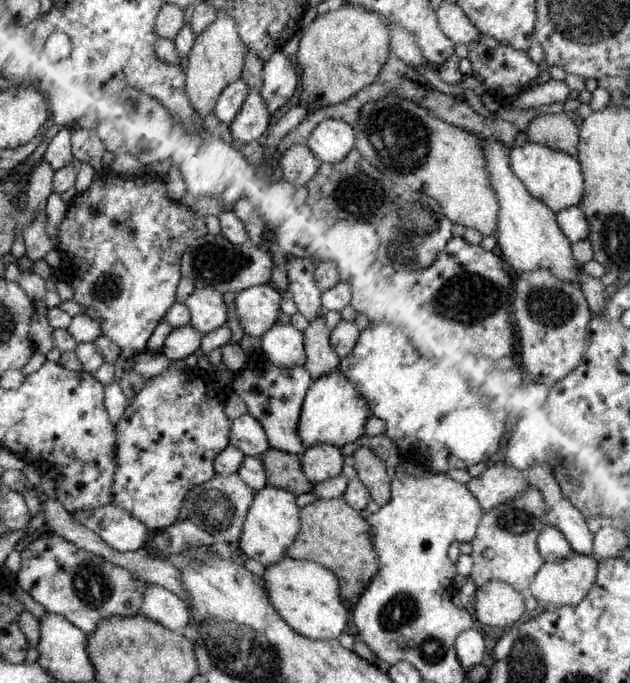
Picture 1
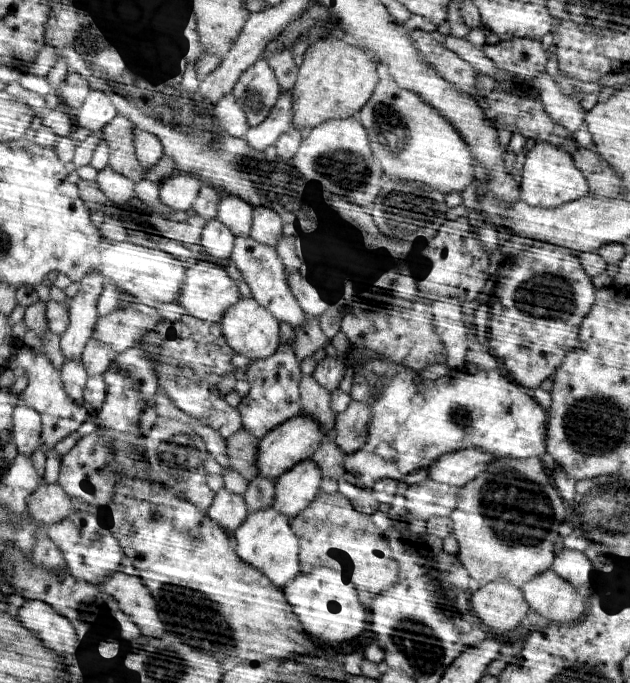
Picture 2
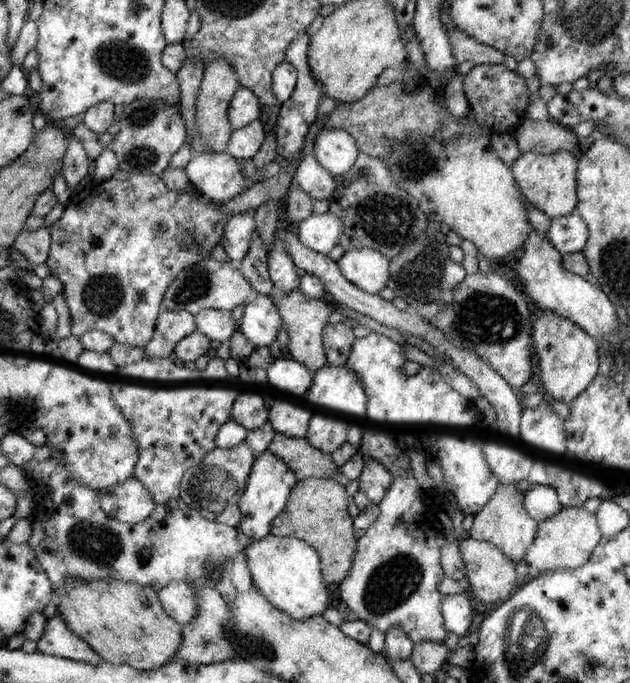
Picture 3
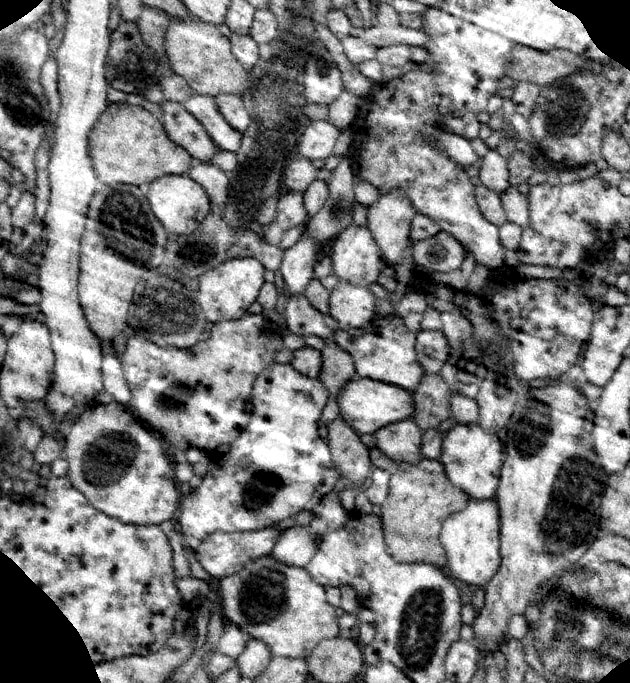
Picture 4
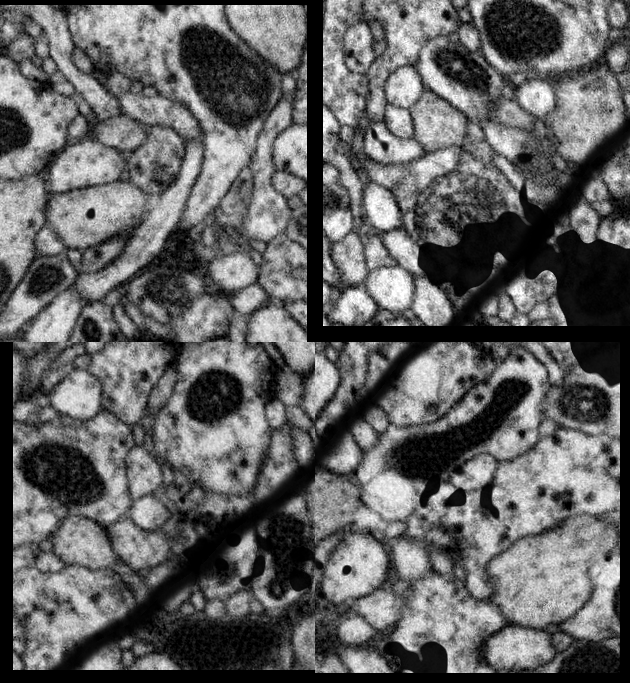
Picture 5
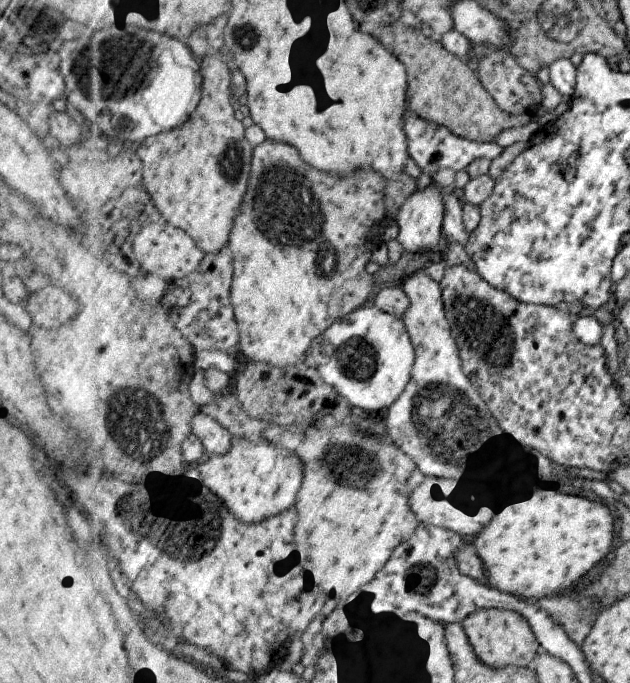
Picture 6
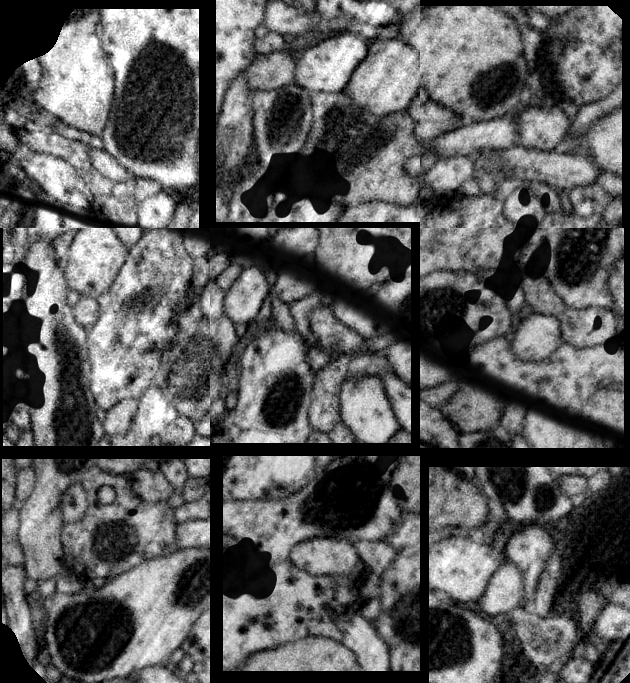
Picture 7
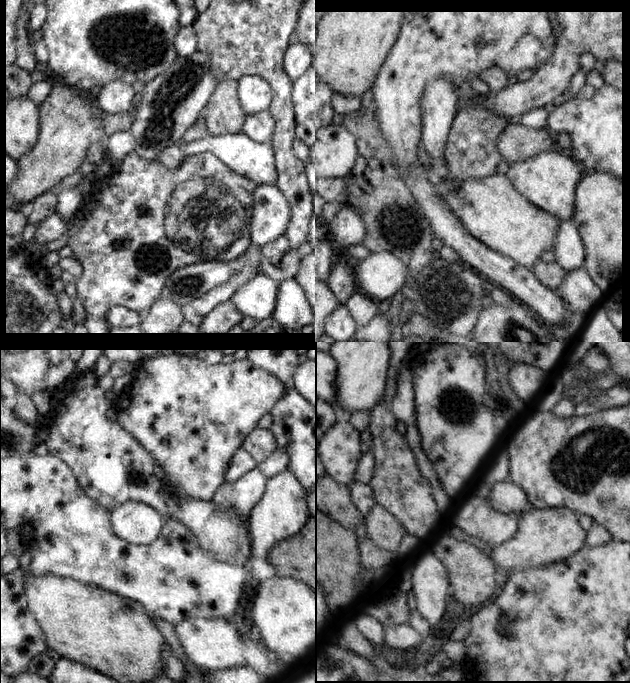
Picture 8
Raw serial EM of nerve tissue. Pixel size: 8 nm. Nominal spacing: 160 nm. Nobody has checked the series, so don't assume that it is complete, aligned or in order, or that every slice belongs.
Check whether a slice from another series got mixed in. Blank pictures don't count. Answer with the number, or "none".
6

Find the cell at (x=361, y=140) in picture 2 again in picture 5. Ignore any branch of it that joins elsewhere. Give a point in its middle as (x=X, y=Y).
(x=298, y=151)

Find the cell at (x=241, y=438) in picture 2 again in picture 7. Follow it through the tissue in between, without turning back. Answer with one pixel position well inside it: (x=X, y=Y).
(x=479, y=404)

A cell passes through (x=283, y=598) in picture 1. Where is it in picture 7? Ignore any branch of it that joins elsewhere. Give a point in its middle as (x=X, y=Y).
(x=457, y=569)

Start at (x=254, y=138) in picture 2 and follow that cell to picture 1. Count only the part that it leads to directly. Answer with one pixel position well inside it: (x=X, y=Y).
(x=280, y=80)

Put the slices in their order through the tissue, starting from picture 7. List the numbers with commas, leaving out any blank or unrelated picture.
7, 5, 8, 3, 1, 4, 2

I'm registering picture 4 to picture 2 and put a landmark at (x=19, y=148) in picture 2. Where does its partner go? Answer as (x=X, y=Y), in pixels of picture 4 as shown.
(x=425, y=6)

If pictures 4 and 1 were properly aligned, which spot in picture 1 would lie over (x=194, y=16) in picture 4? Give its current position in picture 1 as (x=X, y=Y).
(x=200, y=8)

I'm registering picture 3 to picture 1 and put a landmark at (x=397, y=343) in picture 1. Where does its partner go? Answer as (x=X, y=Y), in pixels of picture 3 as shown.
(x=388, y=361)

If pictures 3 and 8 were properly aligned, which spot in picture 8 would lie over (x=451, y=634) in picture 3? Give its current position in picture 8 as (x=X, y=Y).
(x=432, y=633)

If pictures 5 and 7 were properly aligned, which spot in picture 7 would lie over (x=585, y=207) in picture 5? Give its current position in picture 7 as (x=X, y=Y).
(x=54, y=471)

